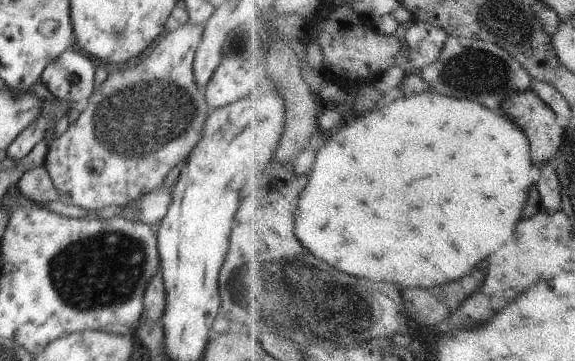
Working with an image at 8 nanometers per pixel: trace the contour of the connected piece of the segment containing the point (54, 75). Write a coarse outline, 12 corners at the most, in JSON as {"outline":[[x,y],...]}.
{"outline":[[67,49],[41,72],[57,99],[94,91],[97,66]]}

